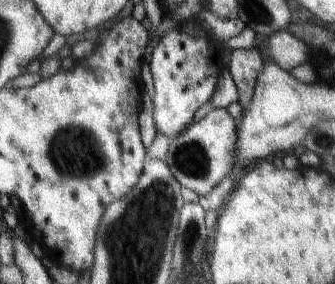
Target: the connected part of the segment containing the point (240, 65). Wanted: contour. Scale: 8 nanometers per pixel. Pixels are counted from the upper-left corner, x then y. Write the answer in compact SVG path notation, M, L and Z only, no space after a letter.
M258 48L251 50L232 50L228 70L238 90L238 103L243 111L250 109L254 87L263 70L262 57Z

